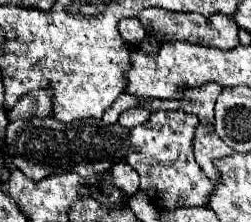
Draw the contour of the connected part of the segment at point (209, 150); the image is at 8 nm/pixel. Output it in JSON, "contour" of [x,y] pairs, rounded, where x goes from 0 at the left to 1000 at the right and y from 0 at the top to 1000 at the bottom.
{"contour":[[[789,563],[773,608],[773,698],[781,734],[829,788],[845,833],[876,833],[876,770],[853,752],[853,716],[924,698],[932,671],[908,662],[853,590],[853,563]]]}

